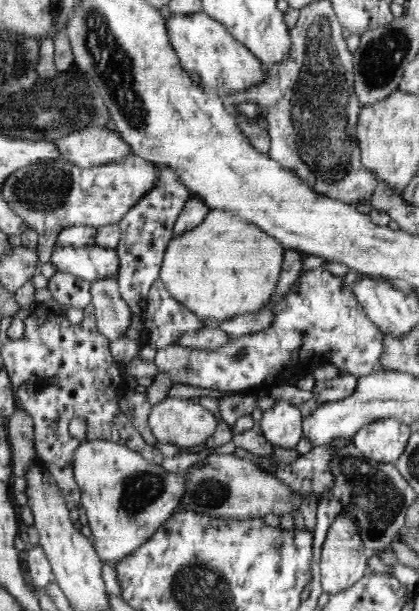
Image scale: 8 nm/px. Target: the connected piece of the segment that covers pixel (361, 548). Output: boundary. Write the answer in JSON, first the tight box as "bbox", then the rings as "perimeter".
{"bbox":[319,514,369,595],"perimeter":[[[338,514],[331,522],[319,563],[321,573],[321,587],[328,595],[334,595],[339,591],[348,589],[354,585],[369,570],[368,556],[365,543],[362,541],[359,528],[352,520],[343,514]]]}

